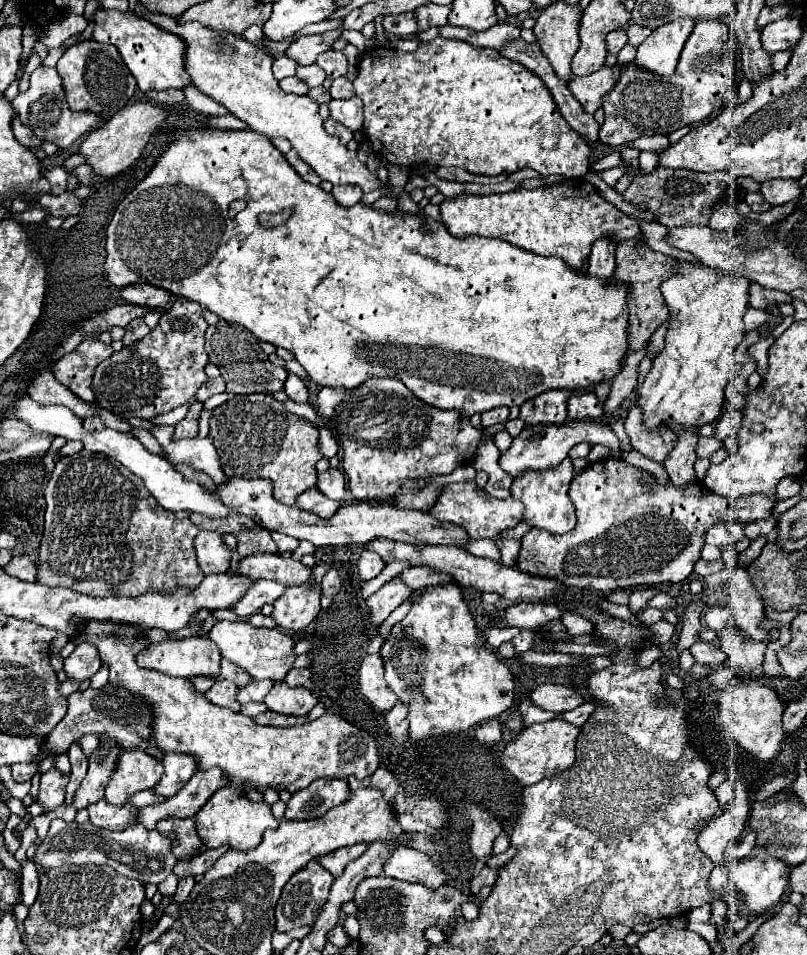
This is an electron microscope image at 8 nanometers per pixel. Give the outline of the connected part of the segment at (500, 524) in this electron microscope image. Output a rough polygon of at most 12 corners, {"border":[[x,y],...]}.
{"border":[[475,482],[447,484],[427,512],[493,538],[519,524],[523,504]]}

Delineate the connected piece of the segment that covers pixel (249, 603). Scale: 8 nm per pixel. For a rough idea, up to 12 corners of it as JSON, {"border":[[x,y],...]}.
{"border":[[259,580],[235,606],[245,620],[273,604],[285,586]]}

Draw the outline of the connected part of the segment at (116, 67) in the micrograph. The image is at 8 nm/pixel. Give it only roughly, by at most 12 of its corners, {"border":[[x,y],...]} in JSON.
{"border":[[73,44],[57,62],[71,110],[113,116],[135,80],[113,44]]}

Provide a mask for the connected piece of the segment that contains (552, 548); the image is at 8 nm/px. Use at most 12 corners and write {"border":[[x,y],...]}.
{"border":[[611,456],[571,482],[577,526],[517,566],[601,594],[683,582],[717,520],[769,518]]}

